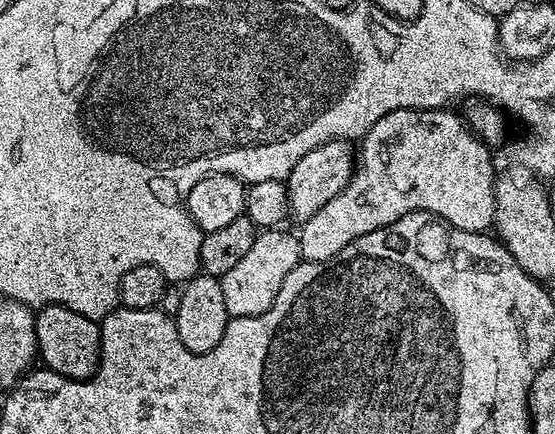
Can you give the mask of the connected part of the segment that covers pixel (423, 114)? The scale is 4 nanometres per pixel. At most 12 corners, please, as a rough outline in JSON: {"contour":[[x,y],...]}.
{"contour":[[450,108],[397,110],[301,223],[305,261],[427,210],[493,227],[491,147]]}

